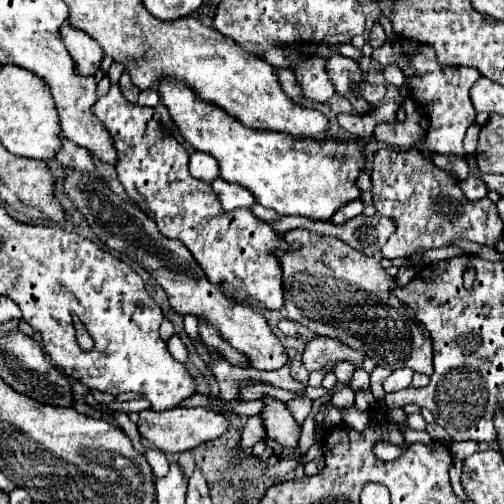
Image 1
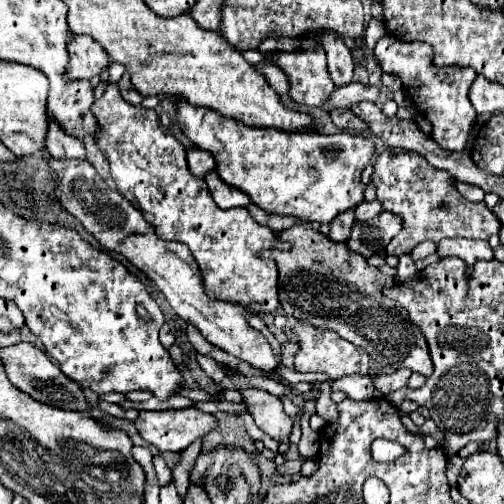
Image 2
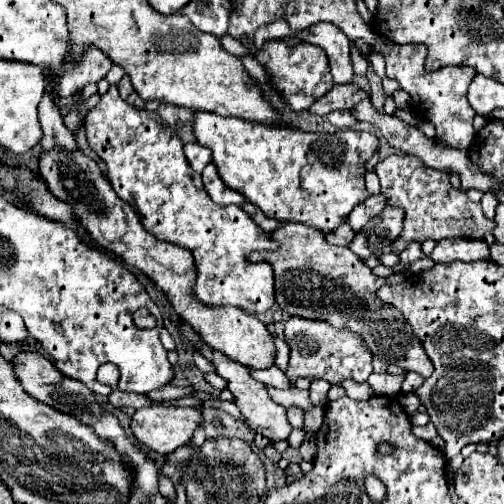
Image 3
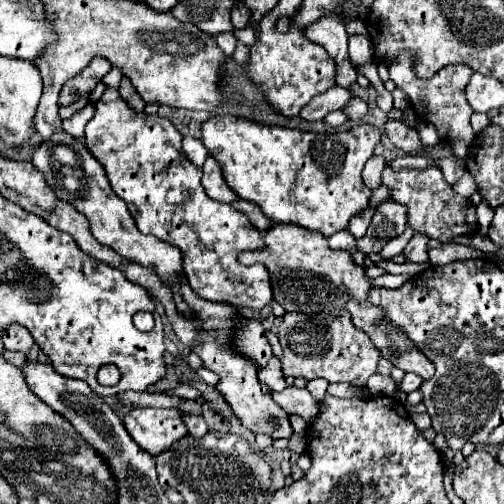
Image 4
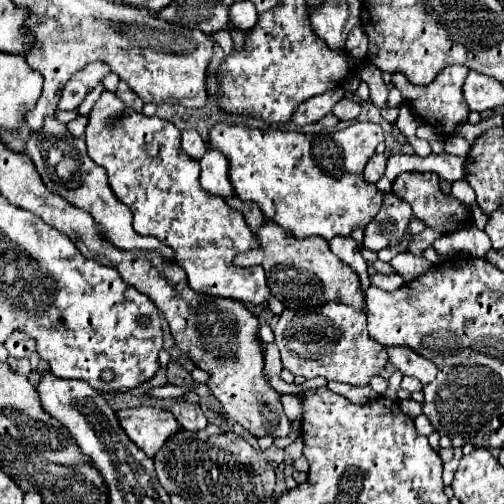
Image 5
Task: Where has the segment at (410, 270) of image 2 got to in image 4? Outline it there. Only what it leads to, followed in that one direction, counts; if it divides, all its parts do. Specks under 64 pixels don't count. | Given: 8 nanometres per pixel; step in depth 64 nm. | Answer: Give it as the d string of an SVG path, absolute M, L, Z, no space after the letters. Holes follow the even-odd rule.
M416 234L416 236L412 236L412 240L406 244L406 248L404 248L404 256L406 256L406 260L410 260L410 262L426 262L428 260L428 248L426 248L426 244L428 244L428 238L426 236L420 236L420 234Z

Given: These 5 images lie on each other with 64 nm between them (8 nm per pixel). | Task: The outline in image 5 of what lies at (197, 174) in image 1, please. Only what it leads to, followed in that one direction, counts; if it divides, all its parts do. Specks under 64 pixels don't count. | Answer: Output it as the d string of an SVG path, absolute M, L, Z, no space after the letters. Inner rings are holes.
M184 130L182 132L182 148L194 160L200 160L200 156L204 156L204 152L208 150L206 144L204 144L204 140L198 136L196 130Z

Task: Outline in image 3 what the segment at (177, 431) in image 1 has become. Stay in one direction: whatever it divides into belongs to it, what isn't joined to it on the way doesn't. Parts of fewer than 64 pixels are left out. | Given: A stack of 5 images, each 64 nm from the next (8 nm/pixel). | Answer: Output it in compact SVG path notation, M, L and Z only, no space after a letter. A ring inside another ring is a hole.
M148 406L136 410L132 416L132 432L146 448L158 454L170 454L188 444L202 422L202 412L196 408Z

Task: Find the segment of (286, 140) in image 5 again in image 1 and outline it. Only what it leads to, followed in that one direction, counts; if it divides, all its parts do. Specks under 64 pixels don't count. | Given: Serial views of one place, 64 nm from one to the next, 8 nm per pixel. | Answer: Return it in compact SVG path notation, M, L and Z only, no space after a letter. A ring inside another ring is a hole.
M160 80L158 94L182 136L196 150L218 160L220 178L248 188L264 208L276 210L282 216L298 214L312 220L326 220L340 206L360 196L356 178L364 166L362 146L346 144L344 148L344 144L334 140L294 140L280 132L250 130L220 106L200 100L196 90L176 80Z

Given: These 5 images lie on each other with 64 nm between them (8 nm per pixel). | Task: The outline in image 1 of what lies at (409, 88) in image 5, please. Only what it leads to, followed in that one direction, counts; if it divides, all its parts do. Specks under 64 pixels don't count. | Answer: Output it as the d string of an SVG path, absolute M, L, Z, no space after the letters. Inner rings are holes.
M386 42L382 48L372 52L372 58L378 60L384 68L388 64L398 64L406 74L406 82L412 88L412 96L418 98L424 112L430 116L428 118L430 126L424 136L424 144L418 146L418 150L424 152L424 158L432 158L432 152L466 156L462 148L462 140L468 126L474 124L474 118L476 118L474 106L470 102L470 88L480 78L480 72L476 72L476 68L464 68L464 66L440 66L430 46L422 46L422 50L412 56L404 56L398 44L390 46Z

